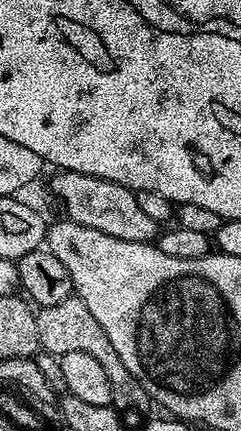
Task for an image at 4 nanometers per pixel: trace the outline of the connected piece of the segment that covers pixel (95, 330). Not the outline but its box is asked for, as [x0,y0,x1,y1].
[36,297,153,412]

